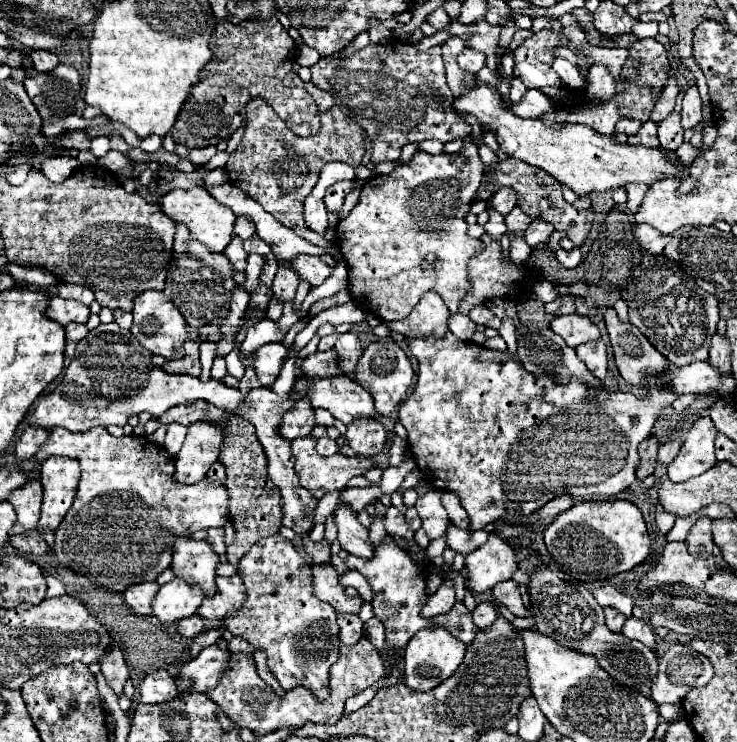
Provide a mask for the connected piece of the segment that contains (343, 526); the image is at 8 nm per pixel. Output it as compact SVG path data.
M341 503L335 509L335 525L337 525L337 541L341 543L341 549L349 551L351 555L359 555L363 559L373 557L373 545L369 543L367 527L363 527L357 519L357 513L351 509L351 505Z

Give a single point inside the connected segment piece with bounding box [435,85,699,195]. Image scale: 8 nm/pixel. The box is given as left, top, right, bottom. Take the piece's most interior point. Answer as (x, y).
(577, 156)

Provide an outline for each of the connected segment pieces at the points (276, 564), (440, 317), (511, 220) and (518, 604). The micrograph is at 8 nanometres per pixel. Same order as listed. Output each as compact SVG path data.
M271 535L255 543L247 555L241 557L237 565L237 573L245 583L247 589L247 605L243 605L243 613L231 615L225 619L225 627L243 639L247 639L253 647L267 651L267 665L271 673L277 677L279 685L283 689L291 687L307 687L315 693L319 699L327 699L327 677L329 667L337 661L337 649L339 649L339 627L335 623L335 609L317 599L311 591L311 571L305 557L293 547L291 541L287 541L283 535Z
M425 293L419 305L399 323L387 323L391 331L403 333L407 337L443 337L447 333L449 309L437 293Z
M519 205L505 217L507 223L507 231L509 233L523 233L527 229L527 225L531 223L531 217L527 213L523 213L523 209L519 209Z
M509 579L509 581L503 581L503 583L495 585L493 597L495 597L497 603L505 605L513 615L525 617L525 605L523 605L521 593L519 593L519 583L515 583L515 581Z

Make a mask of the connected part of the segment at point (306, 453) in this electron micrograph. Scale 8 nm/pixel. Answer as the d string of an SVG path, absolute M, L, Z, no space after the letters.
M301 437L293 441L293 453L295 453L295 473L299 475L299 481L305 489L309 489L313 495L325 495L331 491L341 491L347 487L347 481L355 475L361 475L365 469L375 467L375 461L367 461L365 457L347 457L341 453L335 453L333 457L321 457L315 451L315 439L313 437Z

